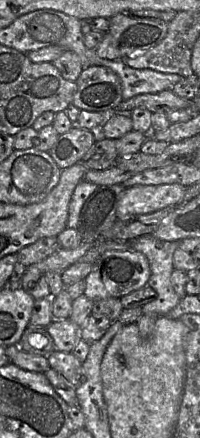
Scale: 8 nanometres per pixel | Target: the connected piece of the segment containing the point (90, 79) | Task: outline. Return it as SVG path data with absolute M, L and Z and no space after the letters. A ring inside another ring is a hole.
M90 66L81 72L75 82L77 90L72 103L80 110L112 114L118 110L123 102L121 80L107 67Z

